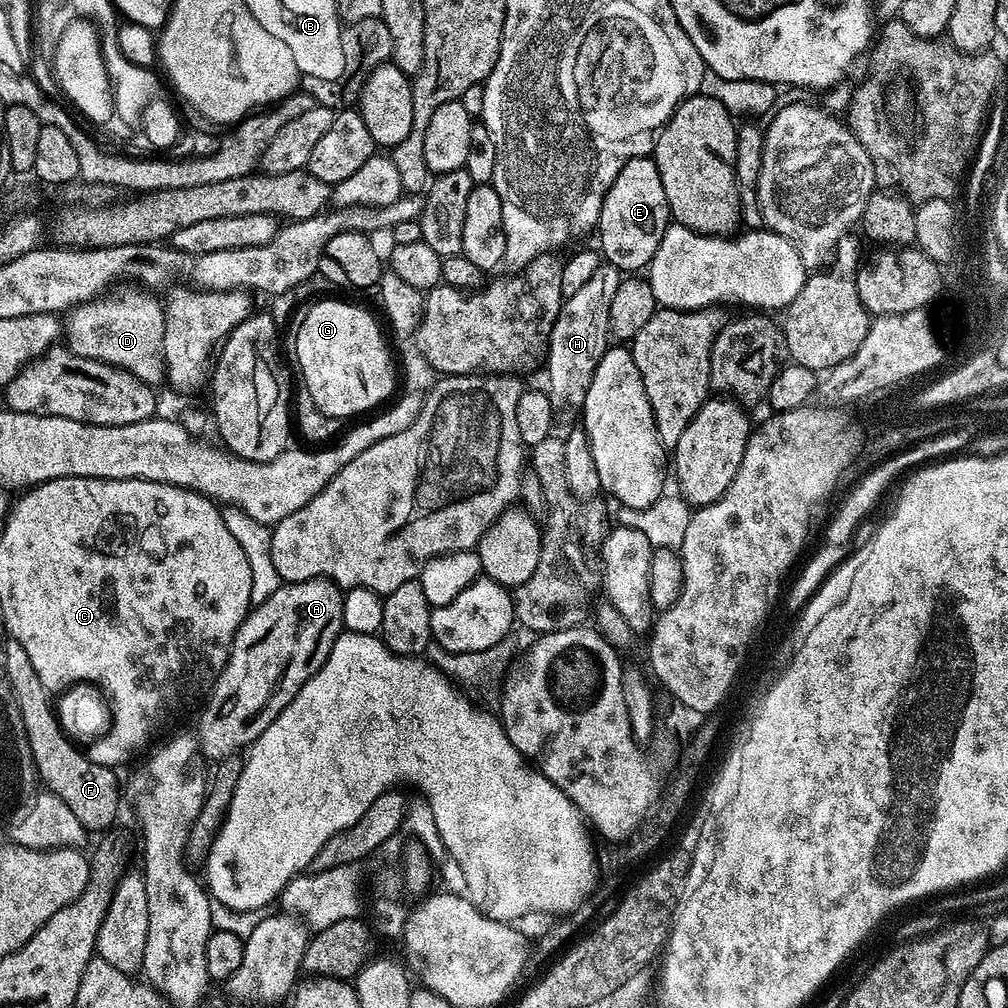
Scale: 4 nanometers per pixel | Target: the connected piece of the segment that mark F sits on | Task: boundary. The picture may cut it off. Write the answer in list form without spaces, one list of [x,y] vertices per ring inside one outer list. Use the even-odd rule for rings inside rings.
[[[11,638],[5,639],[4,664],[2,671],[8,679],[8,686],[12,698],[17,702],[21,712],[22,726],[25,727],[26,739],[30,744],[30,753],[36,763],[36,775],[42,781],[47,791],[53,792],[70,811],[74,818],[82,822],[82,826],[89,833],[96,832],[99,828],[108,828],[116,820],[116,811],[122,804],[122,784],[116,781],[115,767],[90,762],[90,758],[83,751],[80,752],[75,743],[63,731],[57,720],[57,709],[50,699],[48,689],[38,682],[38,674],[34,674],[34,666],[30,666],[30,658],[22,646]]]

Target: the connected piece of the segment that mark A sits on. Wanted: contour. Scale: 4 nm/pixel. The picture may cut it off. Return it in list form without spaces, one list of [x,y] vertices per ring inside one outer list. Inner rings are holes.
[[[321,578],[319,580],[298,582],[297,584],[281,583],[280,588],[274,590],[274,594],[270,594],[270,598],[266,598],[266,602],[255,605],[249,611],[248,617],[242,622],[242,626],[238,626],[238,630],[234,634],[234,642],[228,655],[228,661],[224,663],[222,670],[216,675],[216,681],[212,683],[212,687],[207,689],[206,697],[208,696],[208,701],[205,702],[204,709],[200,712],[200,725],[194,728],[194,735],[198,741],[198,752],[201,757],[204,755],[209,762],[215,762],[247,749],[259,738],[262,730],[266,730],[266,726],[270,726],[270,722],[274,722],[274,718],[278,718],[278,714],[282,714],[282,710],[286,710],[286,706],[290,706],[290,702],[298,694],[298,690],[302,690],[304,683],[324,665],[330,650],[334,646],[334,642],[340,637],[341,632],[345,631],[344,623],[342,622],[343,601],[344,592],[342,589],[332,580]]]

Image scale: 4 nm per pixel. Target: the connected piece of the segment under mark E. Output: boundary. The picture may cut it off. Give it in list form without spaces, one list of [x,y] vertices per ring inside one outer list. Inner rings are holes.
[[[651,155],[633,156],[618,178],[610,186],[600,211],[600,245],[598,251],[607,263],[615,266],[621,274],[636,274],[647,269],[662,236],[670,225],[670,213],[666,202],[666,190],[658,174],[658,166]]]

